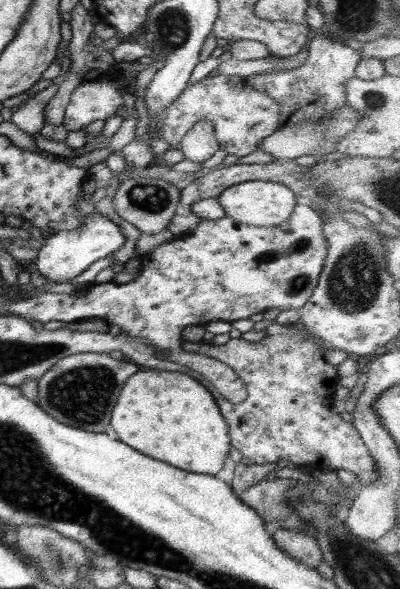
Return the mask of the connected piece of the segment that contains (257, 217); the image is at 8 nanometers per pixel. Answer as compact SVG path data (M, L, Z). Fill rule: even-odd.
M249 180L236 183L225 188L219 195L219 205L225 210L227 217L232 217L239 223L247 223L257 227L281 225L289 219L296 206L296 194L283 183L269 180Z

